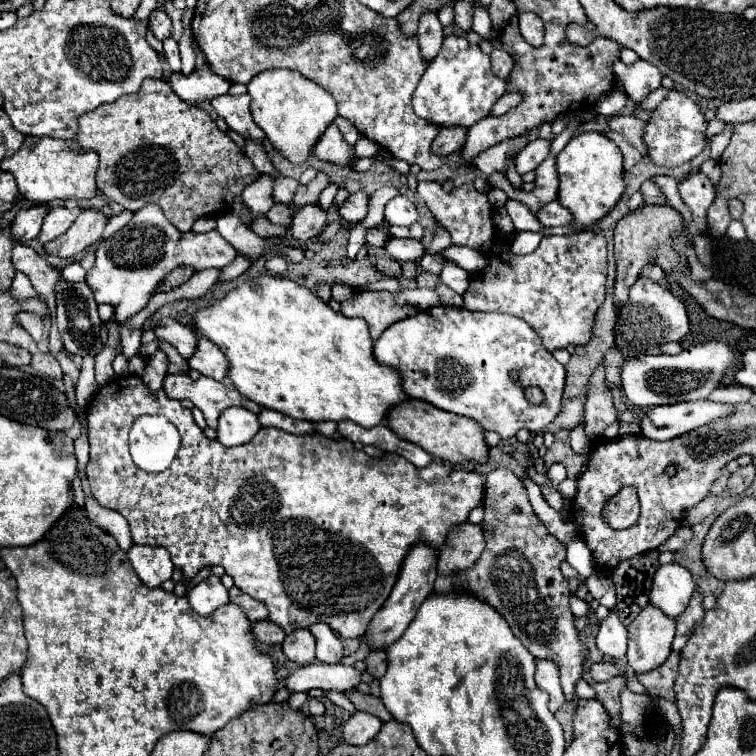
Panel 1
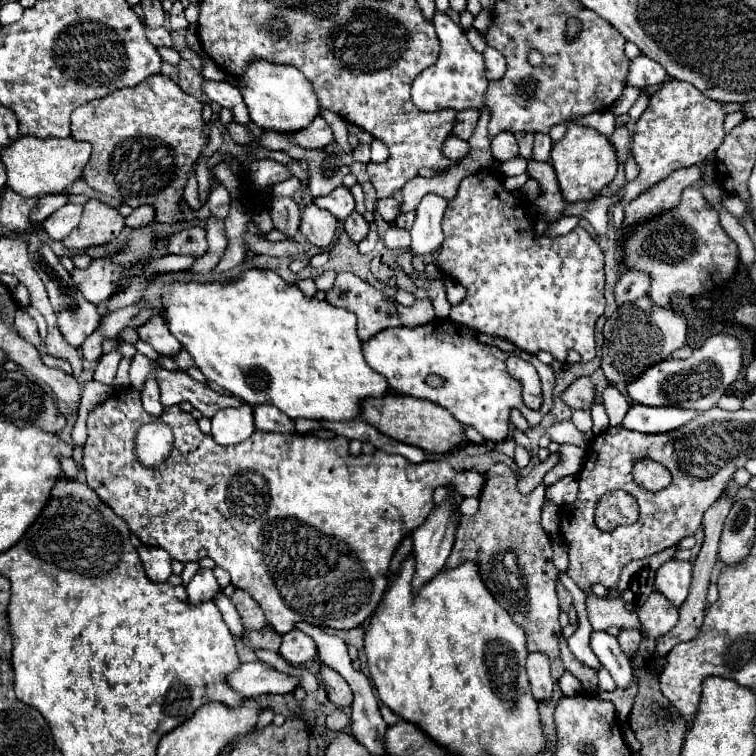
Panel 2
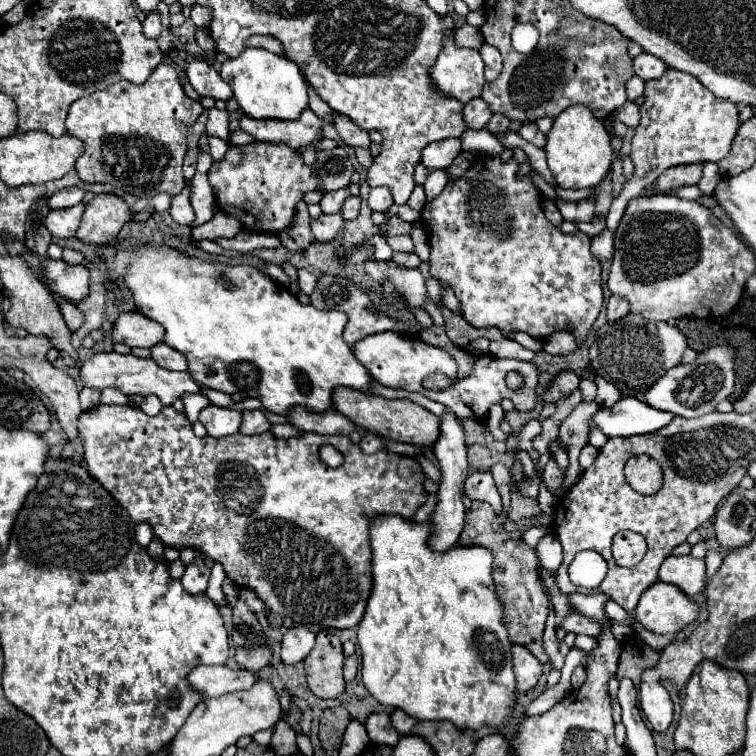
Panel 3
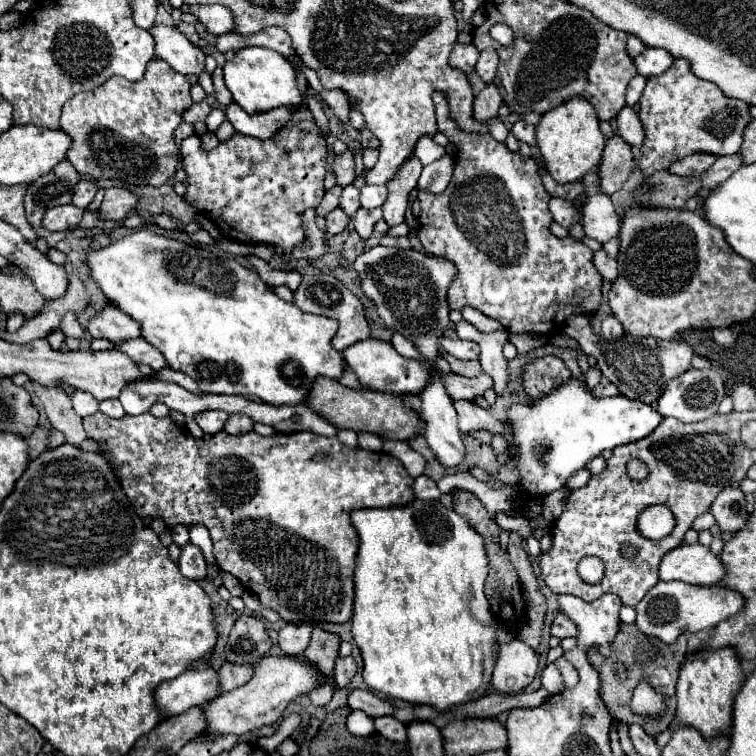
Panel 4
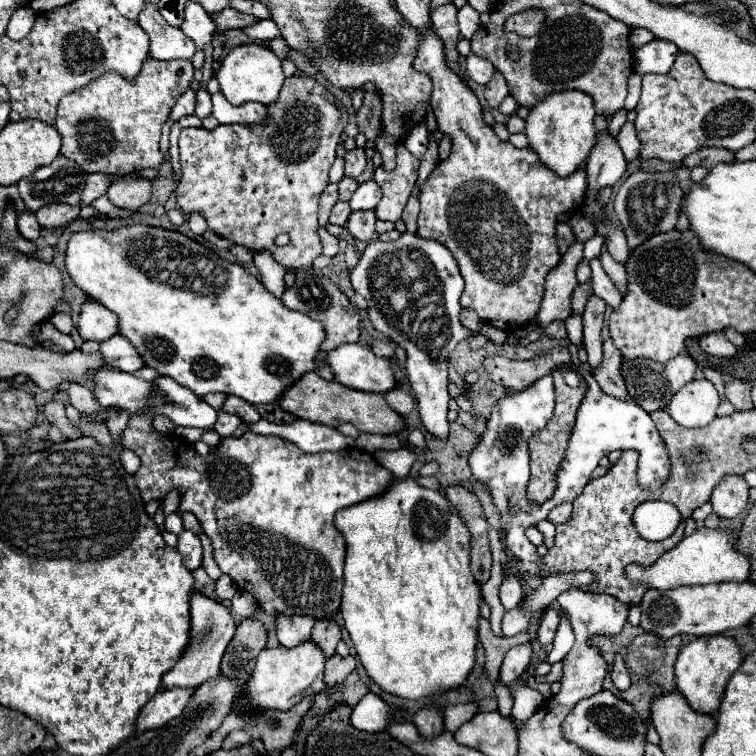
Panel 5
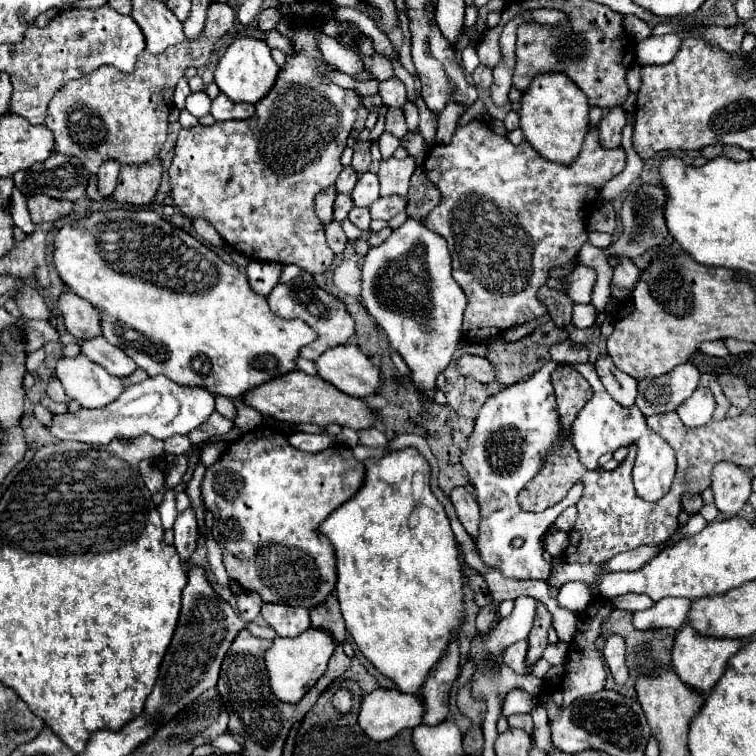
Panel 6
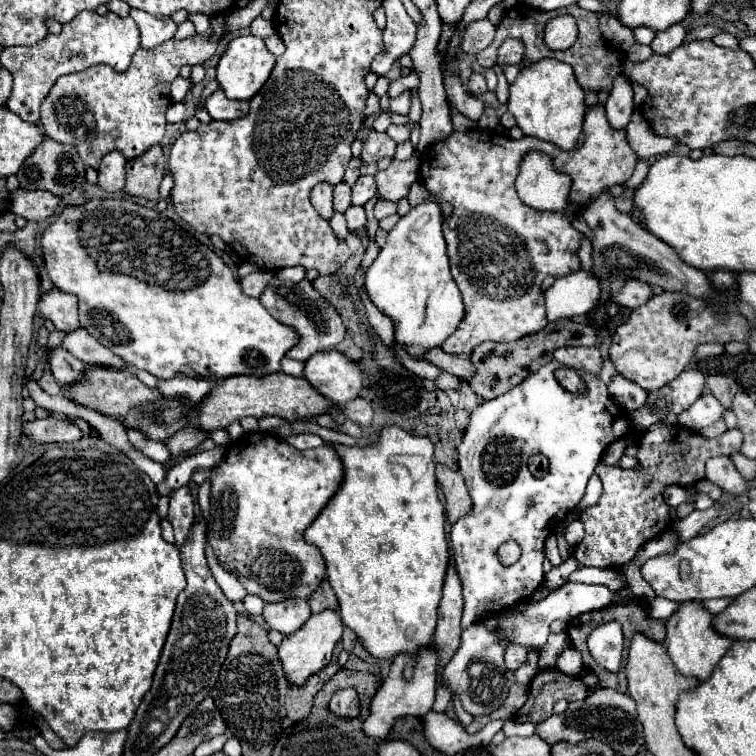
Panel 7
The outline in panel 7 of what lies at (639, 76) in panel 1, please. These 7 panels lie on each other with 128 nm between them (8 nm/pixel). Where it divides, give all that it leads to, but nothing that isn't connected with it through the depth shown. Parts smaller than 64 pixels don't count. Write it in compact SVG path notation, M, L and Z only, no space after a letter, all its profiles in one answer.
M674 24L674 26L670 26L670 28L662 30L662 32L656 32L650 48L656 54L668 54L668 52L676 50L682 44L684 36L686 36L686 30L682 28L682 24Z

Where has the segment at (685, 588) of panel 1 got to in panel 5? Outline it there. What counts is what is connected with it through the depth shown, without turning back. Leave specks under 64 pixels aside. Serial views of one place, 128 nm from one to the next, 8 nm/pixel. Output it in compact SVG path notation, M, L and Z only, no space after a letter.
M698 528L692 536L686 536L676 548L664 552L654 564L628 564L624 576L630 582L642 584L646 590L656 588L660 592L674 590L680 586L704 586L720 582L746 582L752 572L752 558L740 552L736 546L738 534L730 528Z

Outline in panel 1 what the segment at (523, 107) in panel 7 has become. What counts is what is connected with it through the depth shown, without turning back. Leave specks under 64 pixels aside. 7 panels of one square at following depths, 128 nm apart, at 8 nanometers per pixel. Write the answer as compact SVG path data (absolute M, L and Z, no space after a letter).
M600 132L576 134L556 156L556 160L560 178L558 202L574 214L574 222L580 226L590 226L606 216L624 192L622 152L608 136Z

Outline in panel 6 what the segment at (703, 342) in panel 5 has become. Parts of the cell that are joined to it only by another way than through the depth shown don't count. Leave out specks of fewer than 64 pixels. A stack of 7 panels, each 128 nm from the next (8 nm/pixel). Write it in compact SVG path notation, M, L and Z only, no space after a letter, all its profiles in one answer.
M722 340L704 342L704 344L700 344L700 350L702 350L704 354L708 354L708 356L720 356L720 358L724 358L724 356L728 354L728 350L726 350L726 346L724 346Z

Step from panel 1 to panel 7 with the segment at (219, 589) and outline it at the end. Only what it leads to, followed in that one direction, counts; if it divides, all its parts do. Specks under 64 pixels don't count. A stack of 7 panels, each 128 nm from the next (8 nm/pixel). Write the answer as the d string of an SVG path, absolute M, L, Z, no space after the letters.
M182 486L174 490L170 496L170 508L168 508L168 520L174 526L174 536L176 536L176 546L188 538L190 526L194 524L194 500L190 496L188 486Z

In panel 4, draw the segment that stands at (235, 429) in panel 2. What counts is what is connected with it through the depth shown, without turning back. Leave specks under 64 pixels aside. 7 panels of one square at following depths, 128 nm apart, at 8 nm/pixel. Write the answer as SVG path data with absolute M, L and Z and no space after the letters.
M206 410L206 412L196 414L194 418L196 418L196 424L198 424L206 434L216 434L216 432L222 430L224 420L228 418L228 414L222 412L222 410Z

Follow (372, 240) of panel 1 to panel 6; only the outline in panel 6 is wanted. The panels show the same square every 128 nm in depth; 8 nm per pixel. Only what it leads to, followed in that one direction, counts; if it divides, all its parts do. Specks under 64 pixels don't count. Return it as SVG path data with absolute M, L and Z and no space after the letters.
M346 166L346 168L340 172L338 180L336 180L336 190L338 190L338 192L344 192L344 194L350 194L352 188L354 188L354 184L356 184L356 180L358 180L358 172L356 172L354 168Z

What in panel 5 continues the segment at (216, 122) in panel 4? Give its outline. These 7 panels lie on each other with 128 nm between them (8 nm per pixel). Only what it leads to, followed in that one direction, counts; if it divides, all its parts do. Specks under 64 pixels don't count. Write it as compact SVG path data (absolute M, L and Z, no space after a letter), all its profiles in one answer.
M198 88L198 92L196 92L196 110L194 110L194 114L196 114L198 118L210 116L210 108L212 108L212 104L210 104L210 94L208 94L208 90L206 90L206 88Z

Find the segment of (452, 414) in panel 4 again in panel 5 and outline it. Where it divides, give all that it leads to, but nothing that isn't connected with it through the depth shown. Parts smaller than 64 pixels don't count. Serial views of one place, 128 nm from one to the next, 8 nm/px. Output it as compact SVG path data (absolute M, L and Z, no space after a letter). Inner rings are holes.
M404 232L400 234L398 240L392 242L368 242L358 266L350 272L350 280L352 280L352 288L366 298L368 302L368 316L372 326L386 334L394 344L398 344L400 348L406 350L406 374L408 374L408 382L410 388L418 400L418 410L420 410L420 418L424 422L424 426L428 428L428 432L432 432L438 438L446 438L448 436L448 358L452 354L452 350L456 348L456 344L460 340L464 340L470 330L466 330L460 324L460 296L464 292L464 280L458 272L458 264L456 260L450 256L450 250L444 248L444 244L436 242L436 240L428 240L428 238L420 238L418 234L410 234ZM424 276L428 286L426 292L434 290L434 306L410 306L410 286L414 284L416 278Z

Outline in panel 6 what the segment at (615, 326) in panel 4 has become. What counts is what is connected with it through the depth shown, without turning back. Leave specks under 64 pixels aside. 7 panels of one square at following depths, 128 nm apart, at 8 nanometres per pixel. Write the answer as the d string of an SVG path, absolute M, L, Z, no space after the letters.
M606 356L602 360L596 362L596 372L606 388L606 392L622 406L634 406L634 400L636 400L636 394L638 394L638 382L624 374L622 370L618 370L614 364L612 364L612 358Z

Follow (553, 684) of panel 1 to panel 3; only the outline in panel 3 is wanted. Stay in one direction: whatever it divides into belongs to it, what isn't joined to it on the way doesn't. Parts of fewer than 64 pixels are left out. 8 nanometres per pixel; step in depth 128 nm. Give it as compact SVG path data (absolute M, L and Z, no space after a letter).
M516 644L512 646L512 670L516 674L516 690L526 692L536 686L542 674L542 664L532 652L528 652L528 648Z

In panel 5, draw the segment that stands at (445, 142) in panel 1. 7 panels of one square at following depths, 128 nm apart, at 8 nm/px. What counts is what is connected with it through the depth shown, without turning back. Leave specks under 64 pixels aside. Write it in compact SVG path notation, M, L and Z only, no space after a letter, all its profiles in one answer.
M494 72L490 84L486 86L486 100L490 108L498 108L506 96L508 96L508 84L500 72Z

